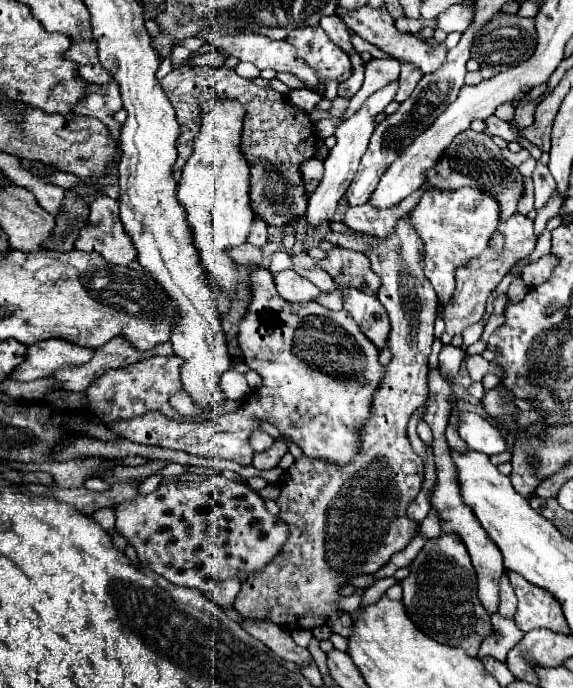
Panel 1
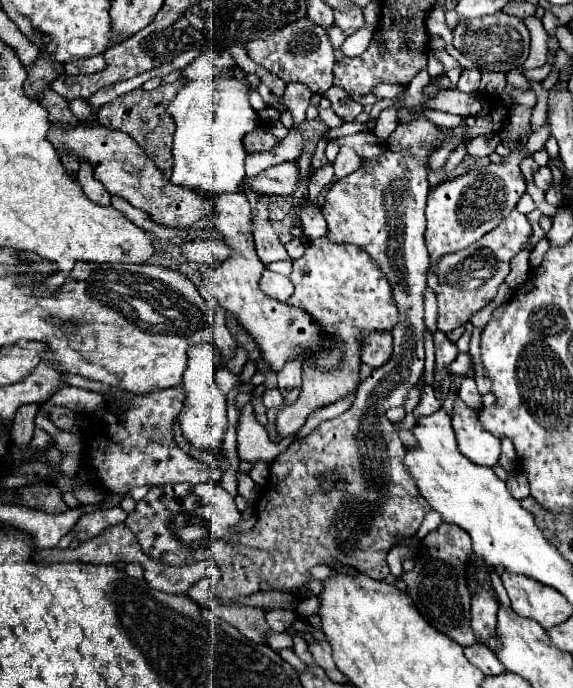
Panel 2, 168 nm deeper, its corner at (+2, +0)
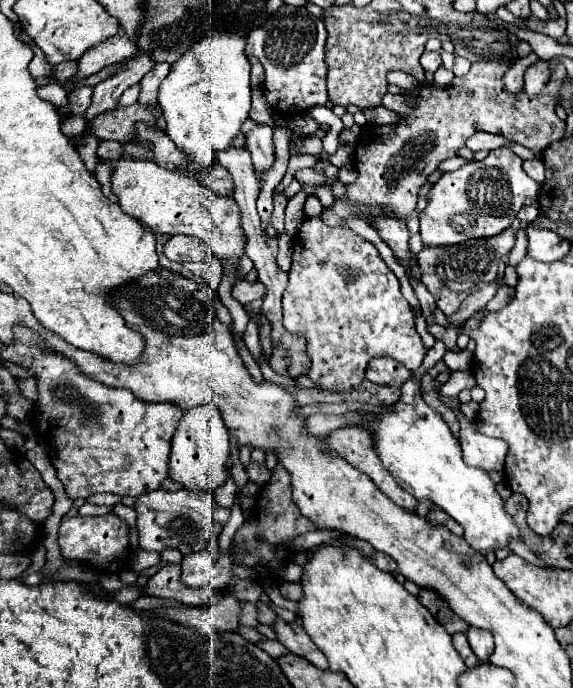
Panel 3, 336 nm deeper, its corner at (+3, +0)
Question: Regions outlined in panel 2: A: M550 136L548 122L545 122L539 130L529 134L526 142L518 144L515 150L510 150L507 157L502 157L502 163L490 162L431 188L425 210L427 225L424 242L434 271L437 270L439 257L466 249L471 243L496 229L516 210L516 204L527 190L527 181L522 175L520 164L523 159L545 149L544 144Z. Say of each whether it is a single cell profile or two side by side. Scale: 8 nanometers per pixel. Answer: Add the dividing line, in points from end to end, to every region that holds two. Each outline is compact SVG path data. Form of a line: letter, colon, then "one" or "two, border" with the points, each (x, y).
A: one

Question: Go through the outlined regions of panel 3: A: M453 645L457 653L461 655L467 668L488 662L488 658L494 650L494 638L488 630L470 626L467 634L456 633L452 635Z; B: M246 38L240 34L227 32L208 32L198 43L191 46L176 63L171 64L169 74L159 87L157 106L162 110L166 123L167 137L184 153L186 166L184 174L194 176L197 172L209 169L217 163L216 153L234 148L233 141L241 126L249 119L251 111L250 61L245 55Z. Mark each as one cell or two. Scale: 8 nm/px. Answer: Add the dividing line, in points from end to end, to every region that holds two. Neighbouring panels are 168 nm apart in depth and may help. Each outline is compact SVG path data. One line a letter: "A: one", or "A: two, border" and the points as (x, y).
A: two, border (466, 634), (470, 649), (481, 662)
B: one

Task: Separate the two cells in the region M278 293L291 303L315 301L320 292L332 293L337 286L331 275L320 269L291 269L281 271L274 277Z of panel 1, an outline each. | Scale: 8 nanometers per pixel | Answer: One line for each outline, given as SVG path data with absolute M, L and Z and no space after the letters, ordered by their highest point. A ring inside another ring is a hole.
M293 265L291 270L296 271L299 275L306 277L309 281L312 281L321 290L321 292L328 292L332 293L336 290L337 286L332 279L331 275L326 271L320 269L298 269L296 266Z
M291 269L281 271L274 277L278 293L291 303L315 301L321 290L312 281Z

